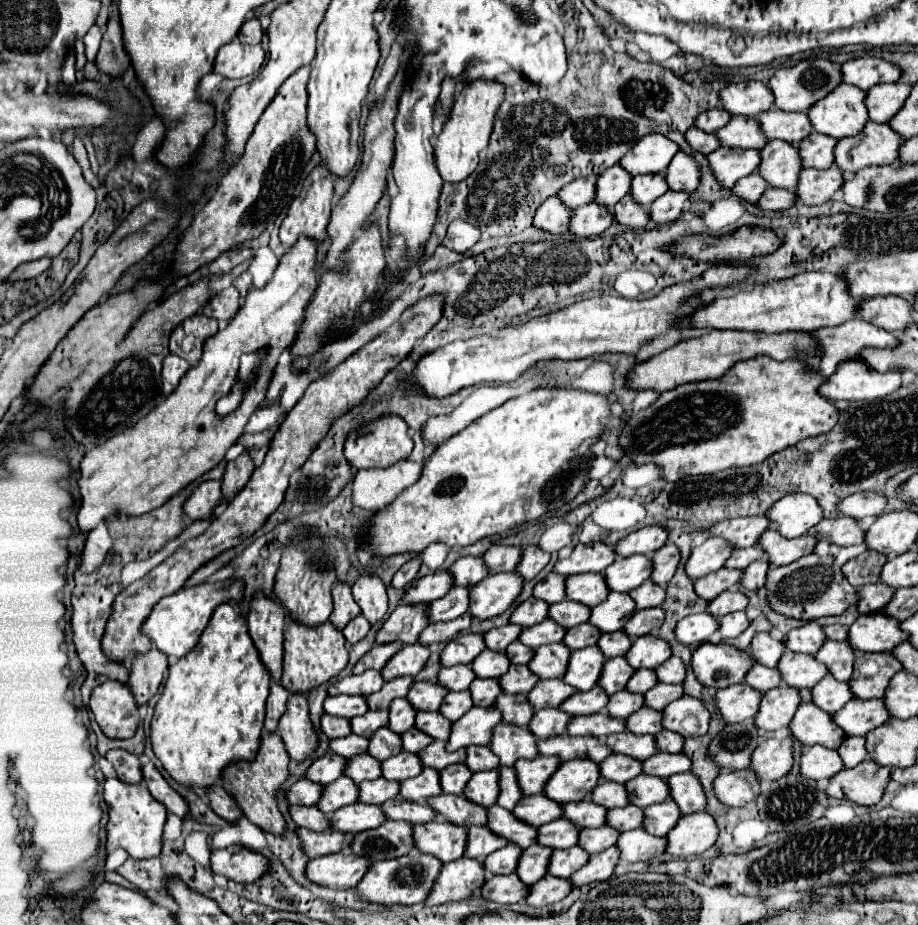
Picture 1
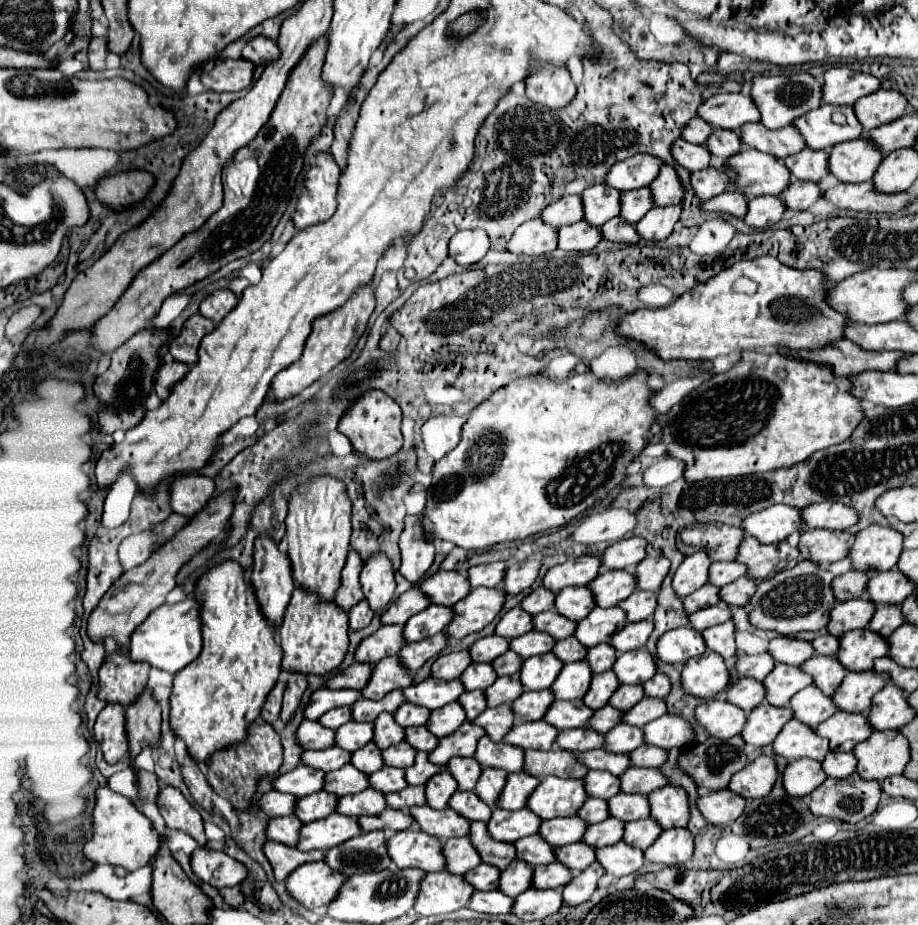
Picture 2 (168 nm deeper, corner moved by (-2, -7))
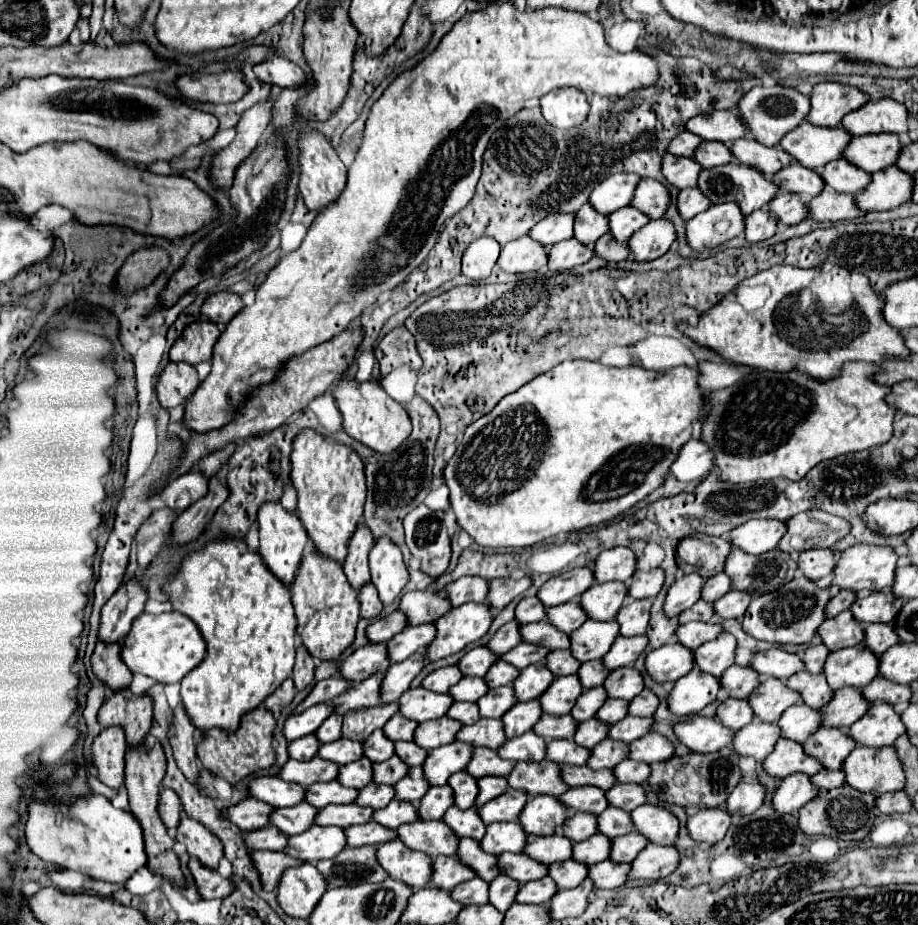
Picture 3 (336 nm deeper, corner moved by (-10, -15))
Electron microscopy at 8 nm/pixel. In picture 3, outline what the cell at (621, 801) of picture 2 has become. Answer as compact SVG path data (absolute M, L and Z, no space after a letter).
M607 807L601 815L597 815L597 829L609 839L621 837L631 833L631 817L625 811L619 811L617 807Z

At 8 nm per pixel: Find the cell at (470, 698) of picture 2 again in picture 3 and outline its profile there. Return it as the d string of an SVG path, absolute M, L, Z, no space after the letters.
M453 703L447 711L447 717L463 725L471 725L479 719L479 707L475 703Z

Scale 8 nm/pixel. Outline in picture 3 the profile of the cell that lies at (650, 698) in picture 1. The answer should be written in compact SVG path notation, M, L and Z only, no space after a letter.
M625 717L625 719L621 719L619 723L615 723L615 725L609 727L607 737L609 737L609 739L615 739L615 741L631 743L631 741L643 737L645 733L649 733L651 725L653 725L653 719L651 719L651 717L647 717L647 719Z

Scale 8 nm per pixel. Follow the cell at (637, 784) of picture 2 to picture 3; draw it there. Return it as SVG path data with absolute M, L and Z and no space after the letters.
M617 783L605 795L607 795L607 803L611 807L619 807L619 809L623 809L627 813L631 813L635 807L645 803L645 789L641 785L637 785L637 783L635 785L633 783L631 785Z

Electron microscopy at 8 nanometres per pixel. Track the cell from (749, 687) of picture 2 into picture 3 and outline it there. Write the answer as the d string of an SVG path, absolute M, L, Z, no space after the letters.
M725 699L715 709L715 717L727 729L733 729L733 731L737 731L737 729L741 729L753 721L751 707L747 707L747 701L743 701L743 699Z

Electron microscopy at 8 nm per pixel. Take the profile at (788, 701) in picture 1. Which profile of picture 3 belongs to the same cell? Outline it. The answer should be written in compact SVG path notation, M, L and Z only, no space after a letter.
M753 719L747 727L735 731L733 737L733 751L741 757L753 757L755 761L763 761L775 747L779 739L779 731L771 723L759 723Z

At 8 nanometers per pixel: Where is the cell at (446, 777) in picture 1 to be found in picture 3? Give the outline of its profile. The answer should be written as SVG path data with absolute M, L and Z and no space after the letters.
M443 785L443 787L429 787L429 791L423 795L421 805L417 809L419 819L427 821L427 819L441 819L443 811L447 811L447 807L453 805L453 791L451 787Z

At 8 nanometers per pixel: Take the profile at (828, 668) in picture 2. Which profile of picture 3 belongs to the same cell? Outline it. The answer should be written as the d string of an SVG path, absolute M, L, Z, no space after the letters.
M799 671L793 677L787 679L785 683L789 689L797 691L801 695L801 701L811 707L811 709L819 709L823 705L829 703L833 691L827 685L827 679L823 679L823 675L807 675L807 671Z

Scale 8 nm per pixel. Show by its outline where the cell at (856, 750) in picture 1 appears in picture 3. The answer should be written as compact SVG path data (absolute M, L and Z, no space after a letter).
M821 769L819 773L811 775L809 777L813 785L817 785L819 789L835 789L839 785L845 783L843 779L843 771L827 771L827 769Z

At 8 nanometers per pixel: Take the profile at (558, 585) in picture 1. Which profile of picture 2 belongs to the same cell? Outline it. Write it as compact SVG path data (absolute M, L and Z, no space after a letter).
M541 585L521 601L521 607L531 615L537 615L541 611L551 611L555 609L555 593L551 593L547 587Z

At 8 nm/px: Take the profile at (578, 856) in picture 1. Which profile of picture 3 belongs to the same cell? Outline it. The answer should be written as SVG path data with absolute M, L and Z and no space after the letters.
M543 877L531 883L523 883L515 895L517 903L523 905L541 905L541 903L549 903L551 895L555 895L555 883L551 883L551 879Z

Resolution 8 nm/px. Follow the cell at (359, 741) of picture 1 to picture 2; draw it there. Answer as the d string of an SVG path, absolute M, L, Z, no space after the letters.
M331 747L331 749L323 749L323 751L305 751L301 759L305 765L329 773L329 771L335 771L335 769L351 763L351 753L343 751L341 747Z

